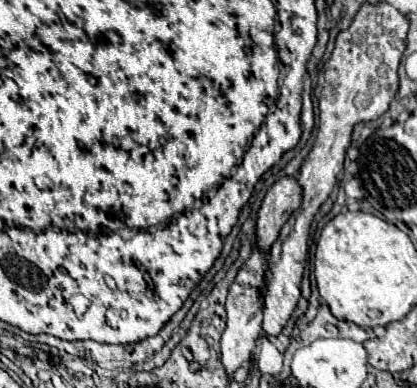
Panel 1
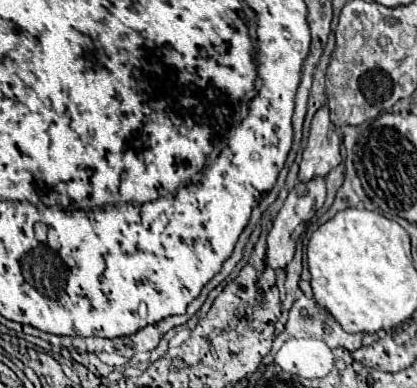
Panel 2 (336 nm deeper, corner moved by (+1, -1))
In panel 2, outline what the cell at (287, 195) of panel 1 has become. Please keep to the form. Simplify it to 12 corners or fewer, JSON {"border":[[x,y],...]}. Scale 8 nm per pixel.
{"border":[[322,106],[310,126],[298,180],[328,176],[340,158],[338,130]]}

